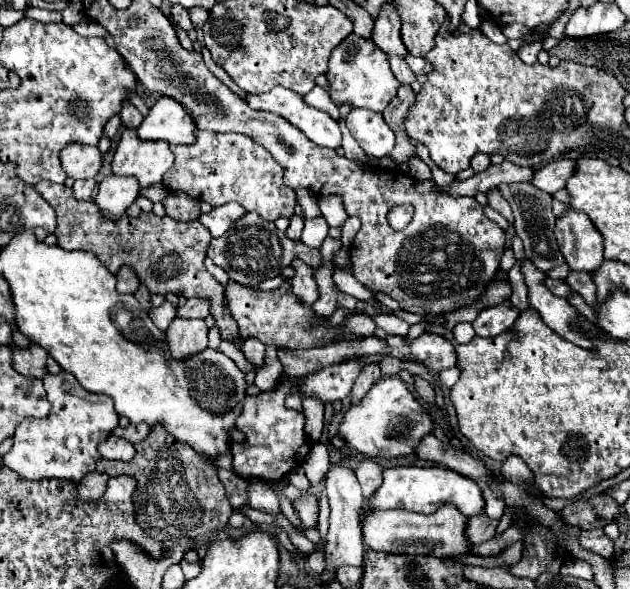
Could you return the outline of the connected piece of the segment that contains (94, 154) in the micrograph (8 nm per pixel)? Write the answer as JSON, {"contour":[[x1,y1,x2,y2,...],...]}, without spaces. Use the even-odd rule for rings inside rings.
{"contour":[[69,143,61,151,61,165,71,179,95,177,101,169,101,151,95,145]]}

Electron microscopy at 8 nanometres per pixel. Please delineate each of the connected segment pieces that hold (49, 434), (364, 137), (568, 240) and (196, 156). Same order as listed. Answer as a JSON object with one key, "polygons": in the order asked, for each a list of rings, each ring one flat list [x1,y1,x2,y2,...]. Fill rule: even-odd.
{"polygons":[[[61,371,57,375,45,373,43,383,51,411,43,419,27,417,19,423,13,437,15,445,3,457,3,463,31,481,65,479,79,483,85,475,95,471,95,463,101,459,97,445,105,441,119,425,119,415,115,413,113,401,109,401,109,397,87,393,67,371]],[[355,108,345,118,346,126,361,149,373,157,385,157,395,145,395,133,389,129,381,113]],[[567,209,555,223,557,245,573,271,593,273,603,261,603,239,589,215]],[[197,131,197,143,193,143,193,145,171,145,171,151,175,155,175,163,163,177,163,185,167,191,185,191,193,199,207,201,213,207,235,201,235,203,243,205,245,211,255,211,267,221,275,221,279,217,291,217,293,215,295,191,285,187,283,169,273,159,273,155,265,147,257,145,251,137,245,137,241,133]]]}

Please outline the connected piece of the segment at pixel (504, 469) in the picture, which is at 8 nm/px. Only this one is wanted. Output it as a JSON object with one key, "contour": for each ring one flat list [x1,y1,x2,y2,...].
{"contour":[[509,455,507,461,501,463,501,473,505,479,511,479,515,483,523,483,523,481,531,481,531,473,529,467,521,461,521,457,517,455]]}

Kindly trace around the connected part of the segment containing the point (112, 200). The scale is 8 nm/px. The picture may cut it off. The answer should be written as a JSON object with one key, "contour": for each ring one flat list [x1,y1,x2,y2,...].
{"contour":[[109,175,99,183,99,195,95,203,105,209,109,219,125,215,125,209,137,199,139,183,133,175]]}

